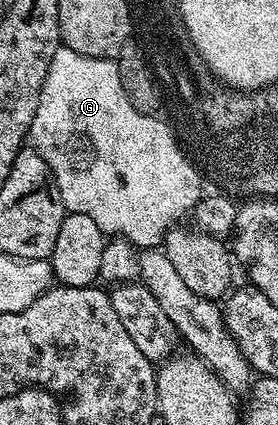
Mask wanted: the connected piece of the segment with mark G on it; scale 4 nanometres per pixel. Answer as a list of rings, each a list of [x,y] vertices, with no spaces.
[[[64,46],[55,50],[55,58],[51,58],[51,70],[47,70],[47,82],[43,82],[43,94],[39,94],[39,110],[35,110],[35,118],[29,128],[28,139],[31,141],[32,147],[36,148],[37,153],[47,162],[51,174],[59,186],[59,194],[65,203],[66,213],[87,214],[105,234],[114,234],[129,240],[141,250],[156,249],[164,241],[169,229],[182,221],[179,219],[183,216],[187,215],[188,217],[197,205],[197,178],[193,174],[193,169],[189,168],[190,157],[184,147],[174,143],[173,137],[174,135],[170,131],[166,131],[162,124],[138,116],[137,112],[133,112],[129,103],[126,103],[125,96],[121,93],[117,73],[114,72],[113,67],[110,67],[110,64],[85,60],[79,54],[75,54],[75,50]]]

